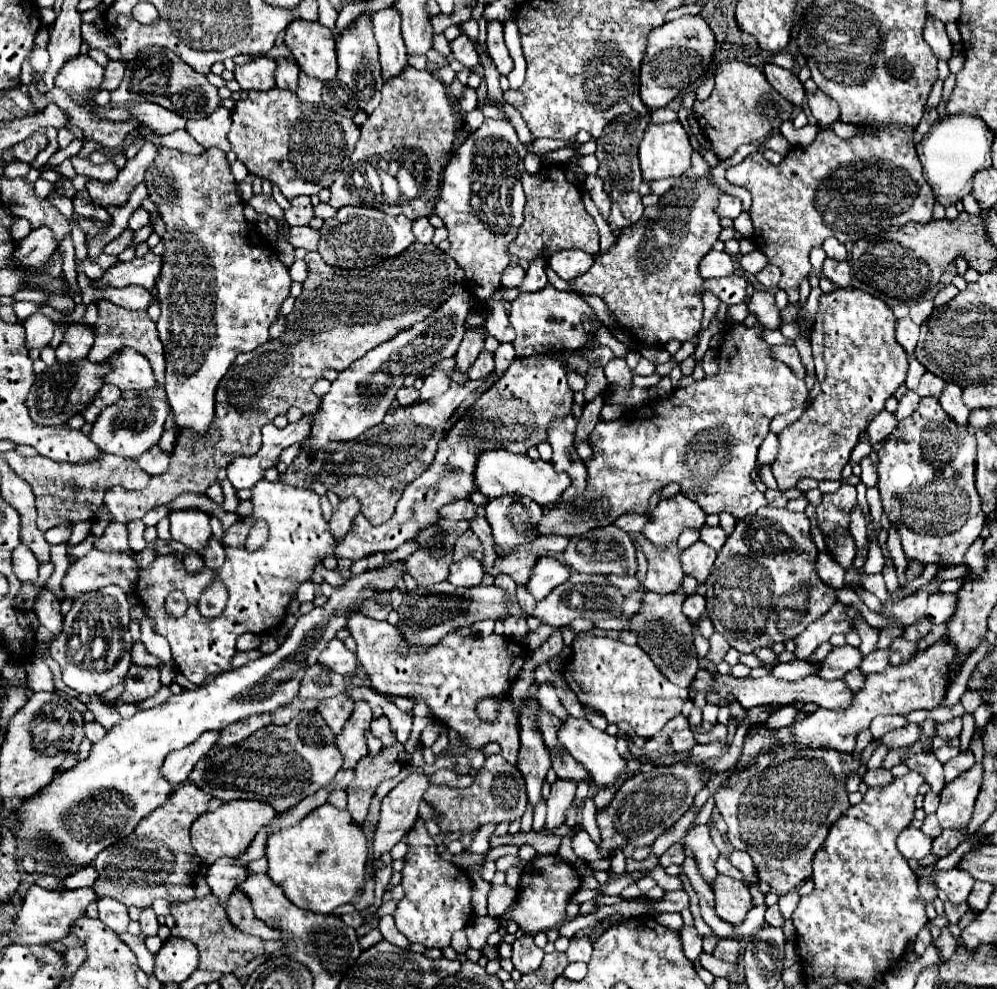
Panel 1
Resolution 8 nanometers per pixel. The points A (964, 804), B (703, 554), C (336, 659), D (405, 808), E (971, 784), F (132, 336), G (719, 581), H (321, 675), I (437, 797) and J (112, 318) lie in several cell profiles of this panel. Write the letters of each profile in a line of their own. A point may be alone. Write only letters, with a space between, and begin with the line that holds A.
A E
B
C
D
F J
G
H
I

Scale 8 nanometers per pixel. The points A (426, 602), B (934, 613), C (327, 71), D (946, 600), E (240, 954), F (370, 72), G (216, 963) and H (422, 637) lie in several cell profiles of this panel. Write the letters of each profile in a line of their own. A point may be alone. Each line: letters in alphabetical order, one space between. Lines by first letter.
A H
B D
C
E G
F

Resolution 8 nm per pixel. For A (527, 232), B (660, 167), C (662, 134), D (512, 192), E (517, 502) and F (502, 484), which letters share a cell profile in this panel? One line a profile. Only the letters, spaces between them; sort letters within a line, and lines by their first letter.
A
B C
D
E
F

